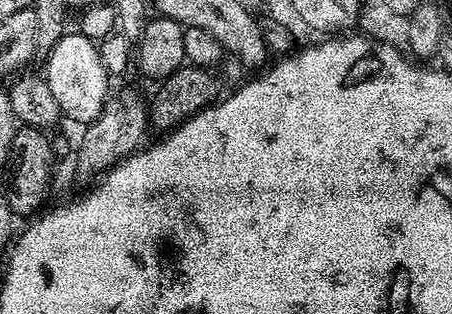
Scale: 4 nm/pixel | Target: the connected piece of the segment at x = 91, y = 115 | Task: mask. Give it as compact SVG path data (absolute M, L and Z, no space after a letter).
M65 33L44 60L43 77L51 89L51 97L59 101L59 109L66 120L74 119L80 125L93 123L103 113L110 98L111 76L103 65L98 44L80 33Z

